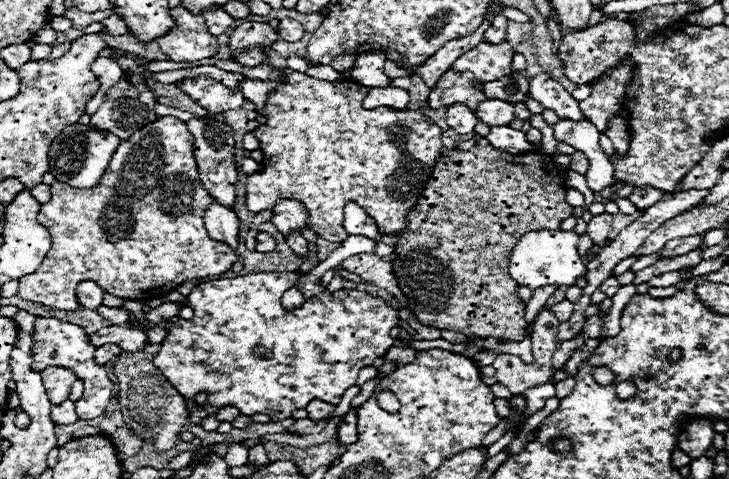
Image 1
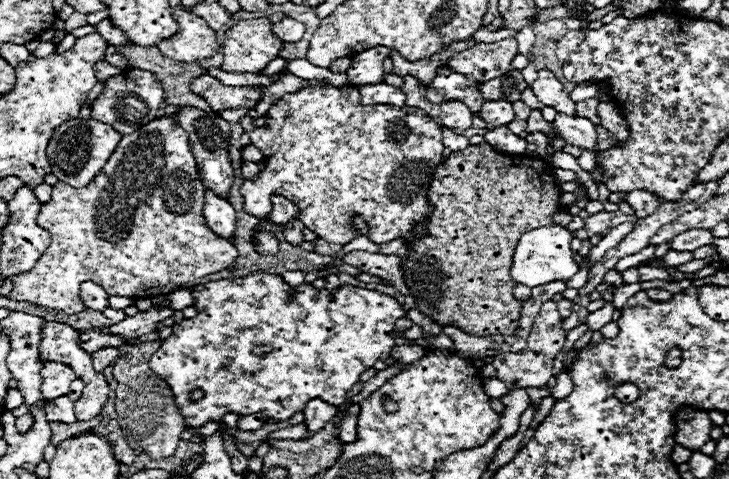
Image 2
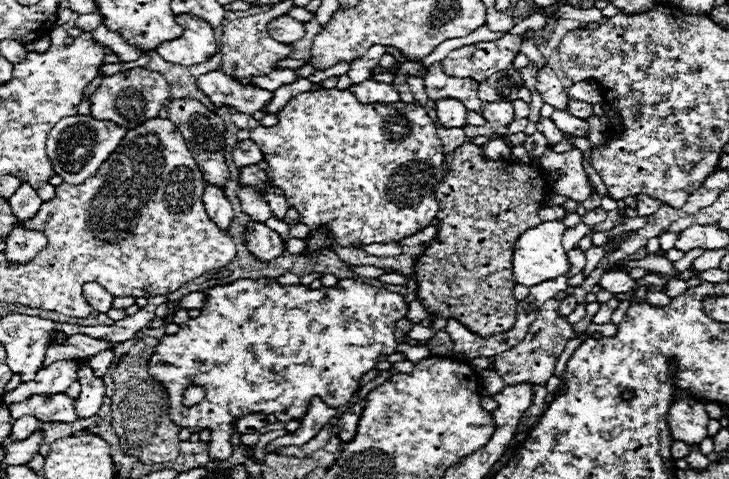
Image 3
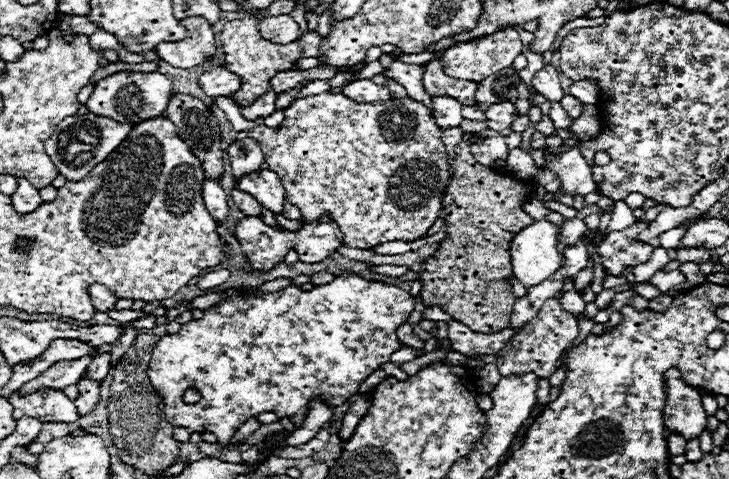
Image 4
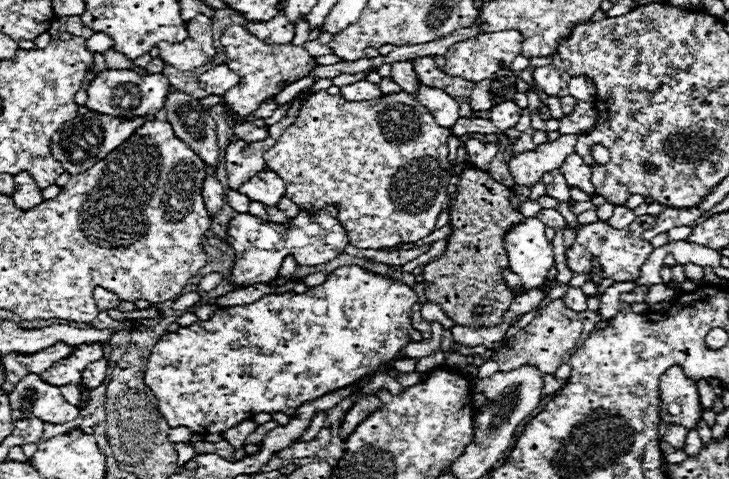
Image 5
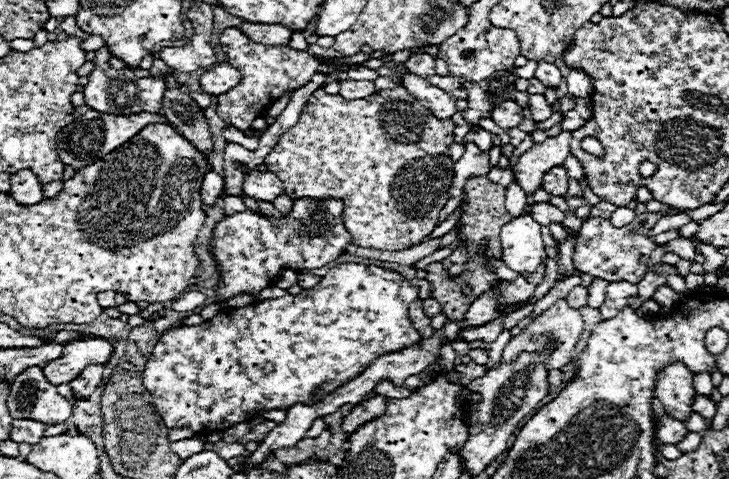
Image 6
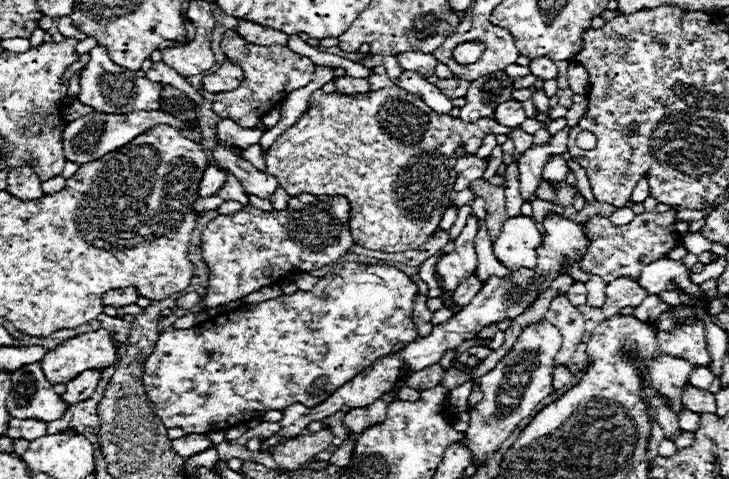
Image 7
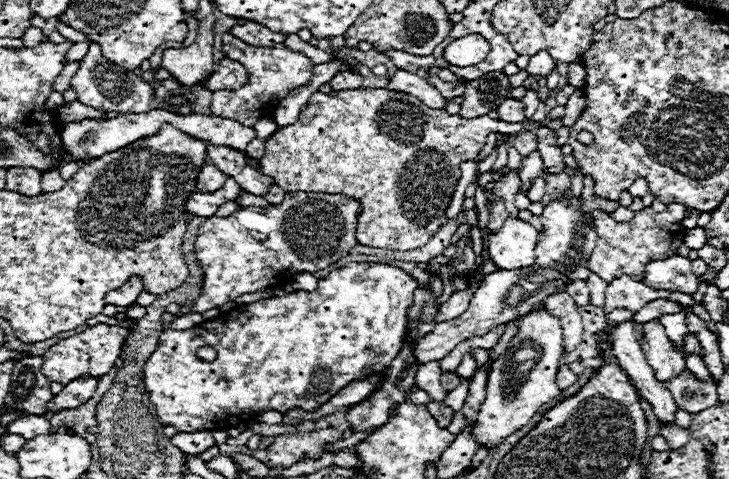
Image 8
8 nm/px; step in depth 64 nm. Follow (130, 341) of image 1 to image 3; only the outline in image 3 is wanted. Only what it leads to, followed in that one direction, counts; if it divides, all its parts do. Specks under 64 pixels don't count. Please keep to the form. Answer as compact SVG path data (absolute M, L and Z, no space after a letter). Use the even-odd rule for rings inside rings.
M76 334L76 336L70 336L64 344L56 344L52 342L46 350L46 358L42 362L40 368L46 368L50 366L52 362L58 362L58 360L78 360L78 358L90 358L92 354L98 354L100 350L106 350L110 342L104 342L104 340L96 340L96 338L90 338L90 336L82 336L82 334Z

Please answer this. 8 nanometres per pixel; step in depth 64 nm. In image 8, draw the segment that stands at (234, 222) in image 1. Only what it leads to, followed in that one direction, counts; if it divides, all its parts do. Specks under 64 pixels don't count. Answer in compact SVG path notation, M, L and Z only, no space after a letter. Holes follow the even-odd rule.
M204 164L200 174L198 174L198 180L196 180L196 190L200 192L216 192L224 186L226 182L226 174L222 170L218 170L216 166L212 164Z

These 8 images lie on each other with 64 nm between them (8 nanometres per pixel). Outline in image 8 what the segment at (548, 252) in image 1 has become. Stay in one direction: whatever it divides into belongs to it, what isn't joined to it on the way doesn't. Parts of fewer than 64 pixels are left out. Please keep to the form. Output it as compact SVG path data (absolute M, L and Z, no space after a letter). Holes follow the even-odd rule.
M508 218L502 228L488 234L488 258L500 270L516 270L534 264L538 230L518 218Z

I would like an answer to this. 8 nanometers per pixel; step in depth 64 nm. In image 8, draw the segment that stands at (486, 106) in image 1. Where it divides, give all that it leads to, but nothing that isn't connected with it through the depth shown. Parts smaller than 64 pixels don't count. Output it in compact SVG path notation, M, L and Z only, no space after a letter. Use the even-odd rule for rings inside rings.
M506 98L498 108L496 108L496 116L504 122L522 122L524 120L524 102L516 100L516 98Z

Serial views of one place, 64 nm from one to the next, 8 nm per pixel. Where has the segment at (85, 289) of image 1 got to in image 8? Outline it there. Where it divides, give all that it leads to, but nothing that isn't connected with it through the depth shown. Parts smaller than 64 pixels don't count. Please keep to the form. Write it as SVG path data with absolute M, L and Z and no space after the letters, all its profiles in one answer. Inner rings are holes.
M132 276L124 286L116 288L116 290L110 290L106 296L104 296L104 302L106 304L114 304L114 306L130 306L136 302L138 294L144 290L144 284L142 284L142 278L140 276Z

